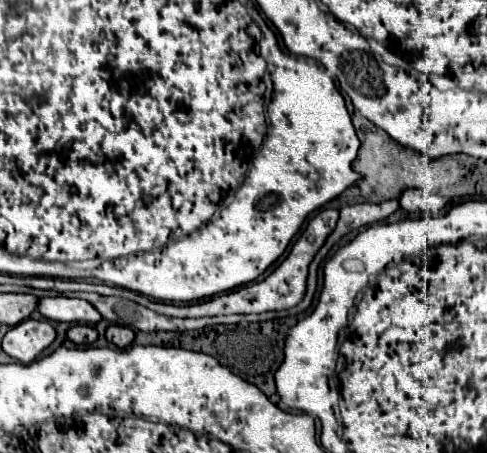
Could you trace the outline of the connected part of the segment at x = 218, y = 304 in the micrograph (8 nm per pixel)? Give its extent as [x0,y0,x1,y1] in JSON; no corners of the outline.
[74,209,338,317]

